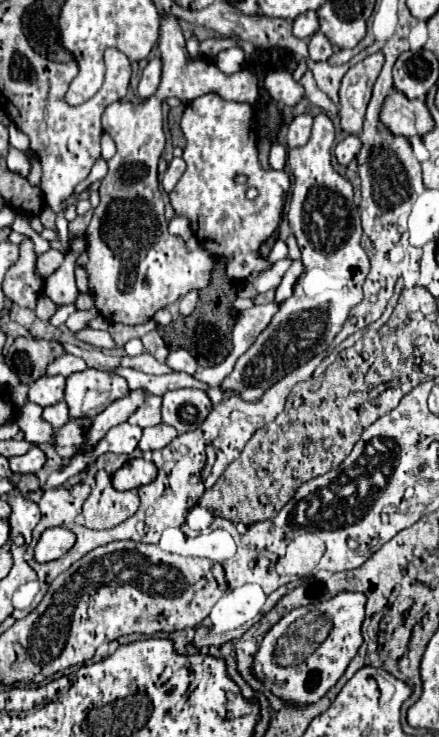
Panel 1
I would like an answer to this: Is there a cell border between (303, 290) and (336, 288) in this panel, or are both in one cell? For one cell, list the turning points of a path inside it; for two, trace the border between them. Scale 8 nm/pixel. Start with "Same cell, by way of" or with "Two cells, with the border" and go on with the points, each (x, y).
Same cell, by way of (320, 286)

